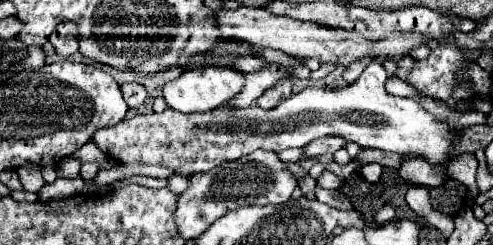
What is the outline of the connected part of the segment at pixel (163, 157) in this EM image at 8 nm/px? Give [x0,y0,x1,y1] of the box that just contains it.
[92,60,454,176]

